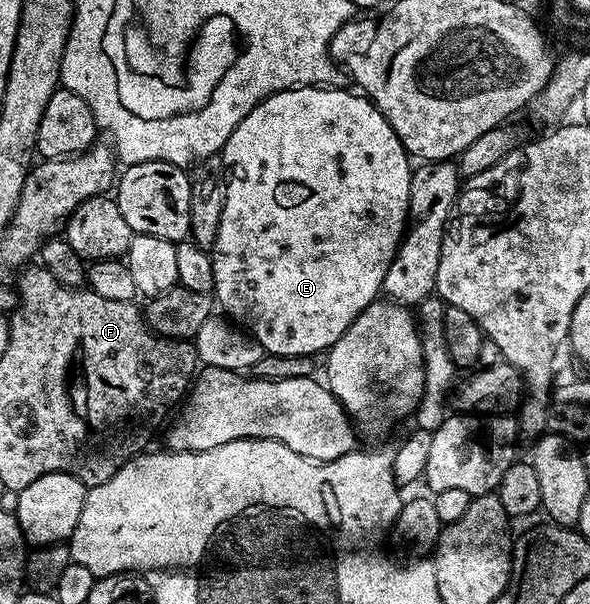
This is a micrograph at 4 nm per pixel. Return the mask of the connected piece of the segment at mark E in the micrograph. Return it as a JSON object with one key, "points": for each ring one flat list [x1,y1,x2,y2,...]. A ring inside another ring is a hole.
{"points":[[312,85,278,91,261,101,233,129,229,141,223,146,221,158,225,168,227,188,225,209,221,209,221,229,217,229,217,241,213,248,214,298,232,315,240,328,246,329,259,342,268,355,310,355,326,352,343,336,345,329,370,303,380,298,385,273,393,261,399,241,407,226,409,193,411,192,412,160,395,130,375,104,362,93,342,91,339,85]]}

